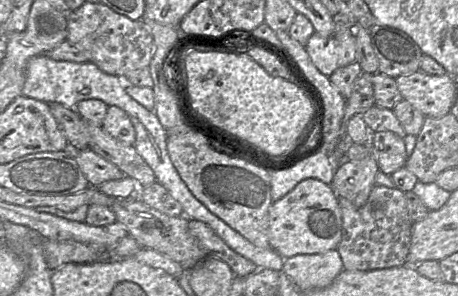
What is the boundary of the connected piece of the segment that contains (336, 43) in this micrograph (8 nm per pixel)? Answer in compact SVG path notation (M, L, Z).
M336 19L335 30L329 37L315 32L308 39L305 49L317 69L330 76L336 69L356 61L356 40L349 25Z

